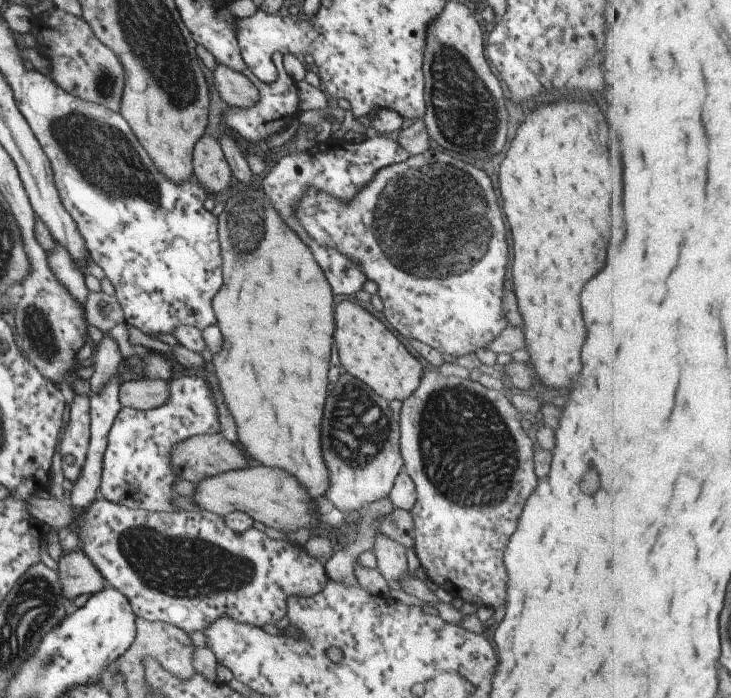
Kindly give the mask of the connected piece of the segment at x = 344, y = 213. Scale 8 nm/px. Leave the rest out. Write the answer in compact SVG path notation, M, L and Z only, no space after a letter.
M430 148L424 154L411 155L403 163L379 170L348 203L307 189L295 203L294 214L315 241L350 257L368 279L376 282L390 328L406 340L420 340L444 356L460 358L484 348L508 326L503 311L504 278L510 262L506 214L502 214L502 202L498 202L492 179L482 169L455 159L442 149Z

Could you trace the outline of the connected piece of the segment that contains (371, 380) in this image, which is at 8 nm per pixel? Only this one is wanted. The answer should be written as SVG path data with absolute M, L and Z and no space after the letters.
M345 300L336 306L334 312L336 348L340 354L340 362L352 376L360 378L375 393L390 400L401 400L411 397L418 388L422 364L412 355L404 342L400 342L394 334L368 310L358 302Z

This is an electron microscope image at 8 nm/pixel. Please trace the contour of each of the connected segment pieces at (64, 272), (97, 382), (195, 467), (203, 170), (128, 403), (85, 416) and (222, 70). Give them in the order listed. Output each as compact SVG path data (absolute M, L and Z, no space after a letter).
M56 243L53 252L46 254L55 277L67 288L71 296L84 306L90 290L84 280L84 273L75 265L67 249Z
M104 333L102 339L95 347L92 356L95 370L91 379L89 379L92 393L99 393L104 387L109 378L117 373L119 366L123 360L122 353L118 348L116 340L110 337L110 333Z
M214 433L213 435L193 436L176 445L171 450L171 465L177 478L201 483L203 479L245 469L248 467L248 460L246 460L244 452L238 446L234 446L232 442L228 442L222 433Z
M203 134L193 148L193 176L207 192L219 192L227 188L232 173L221 144L214 137Z
M140 377L123 382L119 399L123 407L150 410L160 406L168 398L168 383L164 379Z
M75 394L70 406L68 426L64 428L64 436L60 442L64 476L73 484L80 476L89 445L91 427L89 398Z
M217 64L217 68L212 72L222 100L230 107L248 109L259 101L258 88L242 73L220 64Z

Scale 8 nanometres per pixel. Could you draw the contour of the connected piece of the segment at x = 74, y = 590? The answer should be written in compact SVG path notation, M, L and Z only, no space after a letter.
M80 548L59 558L59 579L64 596L73 600L80 594L93 595L106 586L106 579L93 565L88 555Z

